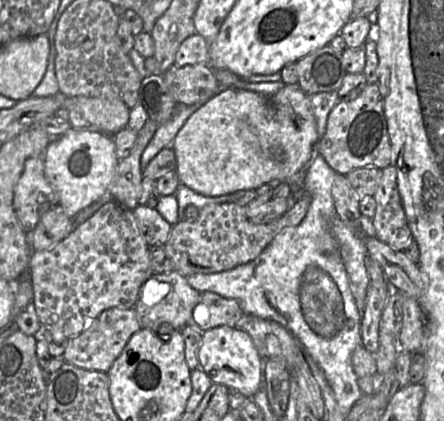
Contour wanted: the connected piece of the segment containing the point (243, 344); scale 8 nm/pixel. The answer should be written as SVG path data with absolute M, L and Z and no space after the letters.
M220 326L203 332L198 361L199 368L209 376L212 383L239 391L247 398L252 398L263 386L261 357L249 334L240 329Z

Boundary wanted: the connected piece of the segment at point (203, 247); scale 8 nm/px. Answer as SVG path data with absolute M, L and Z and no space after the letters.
M301 195L282 216L267 224L252 223L247 216L246 206L230 202L206 205L199 210L197 220L179 220L171 227L170 236L164 245L166 257L171 259L174 271L185 278L197 273L231 270L257 258L282 229L298 225L309 205L310 196Z

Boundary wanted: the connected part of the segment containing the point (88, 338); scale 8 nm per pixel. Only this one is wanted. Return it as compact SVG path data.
M134 308L105 310L92 320L80 335L66 341L63 358L66 363L78 368L107 373L114 361L120 356L131 336L140 329L142 328Z

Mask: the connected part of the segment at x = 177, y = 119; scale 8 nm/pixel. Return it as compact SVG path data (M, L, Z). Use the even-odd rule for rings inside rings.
M178 104L173 116L158 128L143 151L140 160L141 173L150 161L165 147L173 148L173 140L190 116L202 105Z

